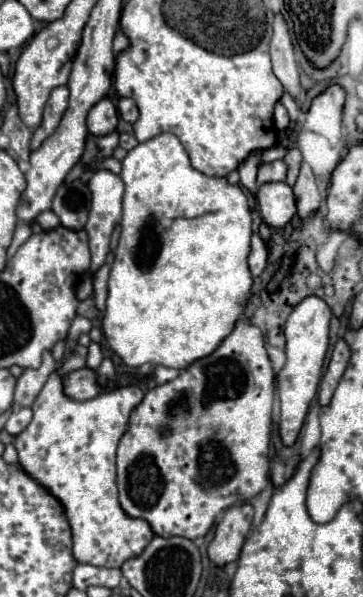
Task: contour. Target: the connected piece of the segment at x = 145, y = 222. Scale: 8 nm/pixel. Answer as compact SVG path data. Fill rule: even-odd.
M160 133L160 135L156 135L144 143L138 143L134 149L130 149L126 159L122 161L120 179L124 181L122 233L120 233L120 241L116 247L114 265L110 269L110 279L108 279L108 301L106 301L106 311L104 311L104 319L102 319L104 337L106 337L108 345L112 347L112 351L128 367L140 367L140 365L148 363L148 365L164 365L164 367L174 367L174 369L186 369L194 361L212 353L220 345L220 341L230 335L236 319L242 317L244 303L246 303L246 299L250 295L250 287L252 287L252 275L250 275L248 263L246 263L248 253L250 253L250 235L252 235L252 213L250 213L248 199L238 185L228 185L226 179L206 177L204 173L196 171L190 165L188 153L184 151L182 143L172 133Z

